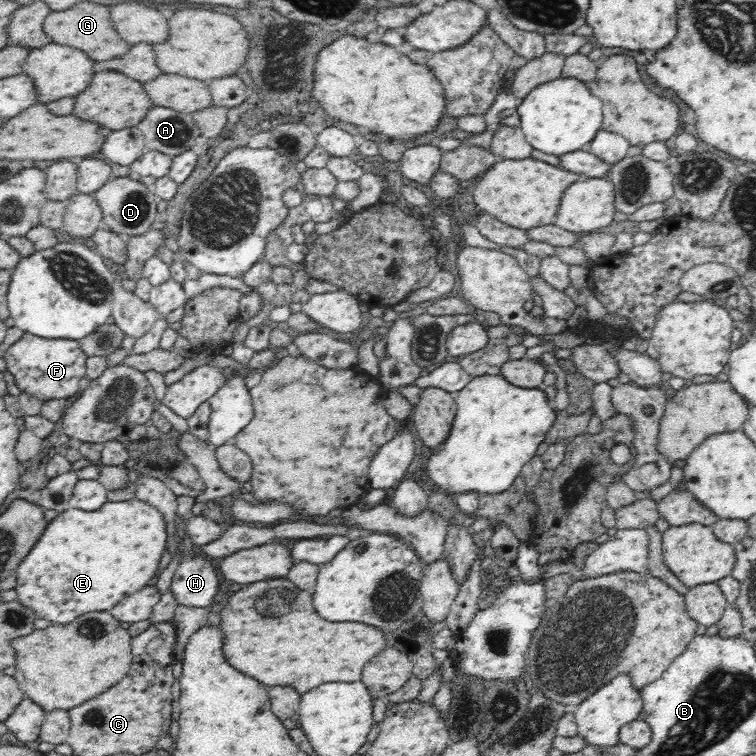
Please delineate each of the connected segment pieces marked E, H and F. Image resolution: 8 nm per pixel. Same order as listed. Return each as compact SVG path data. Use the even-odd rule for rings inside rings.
M136 498L120 502L106 501L96 512L71 508L64 510L46 525L38 542L16 568L16 599L32 609L38 618L53 624L65 625L86 613L110 611L124 597L146 587L146 582L158 572L166 538L166 522L162 514Z
M200 555L183 560L178 565L170 585L177 604L210 607L215 596L221 592L221 580L210 558Z
M24 333L18 342L8 347L3 356L18 388L42 402L74 397L80 392L80 381L87 376L88 357L79 341L47 339L30 333Z

